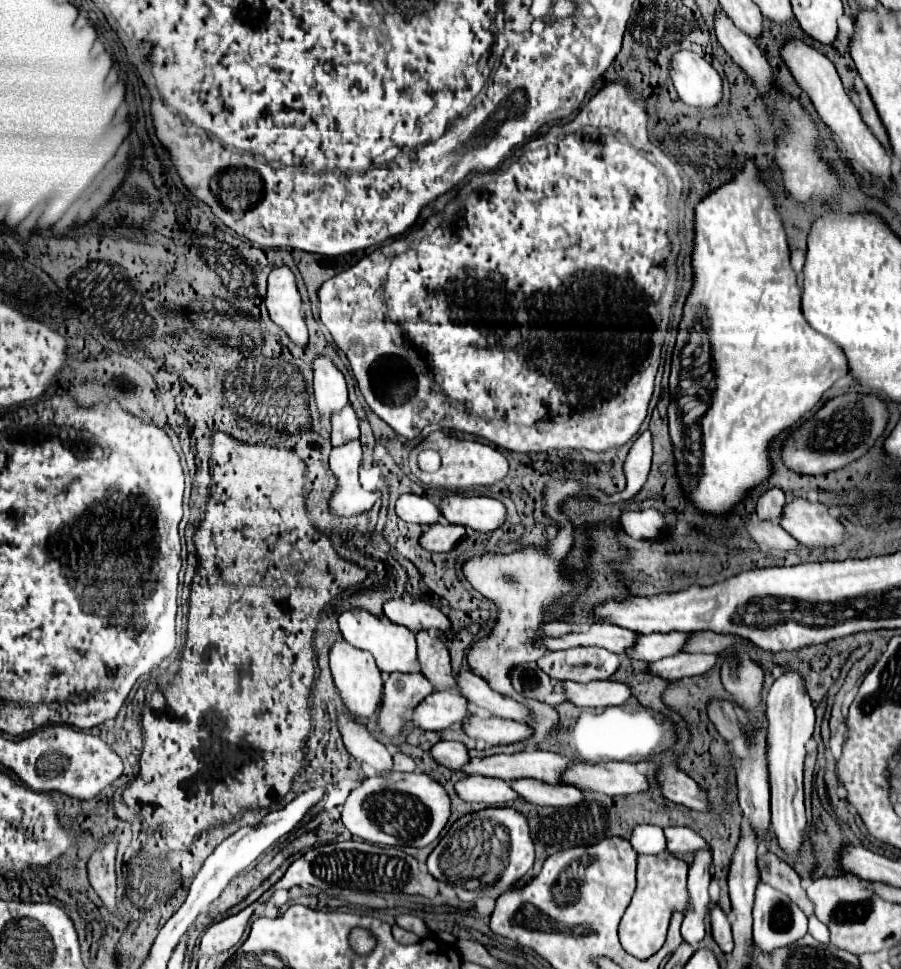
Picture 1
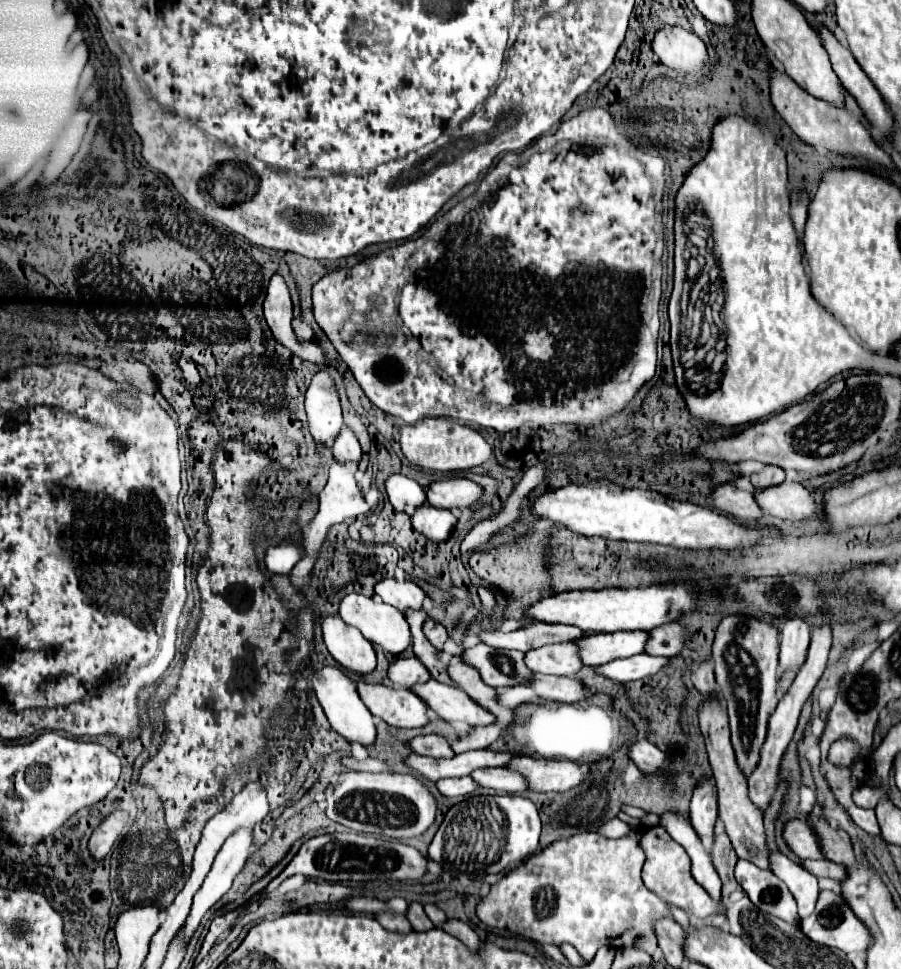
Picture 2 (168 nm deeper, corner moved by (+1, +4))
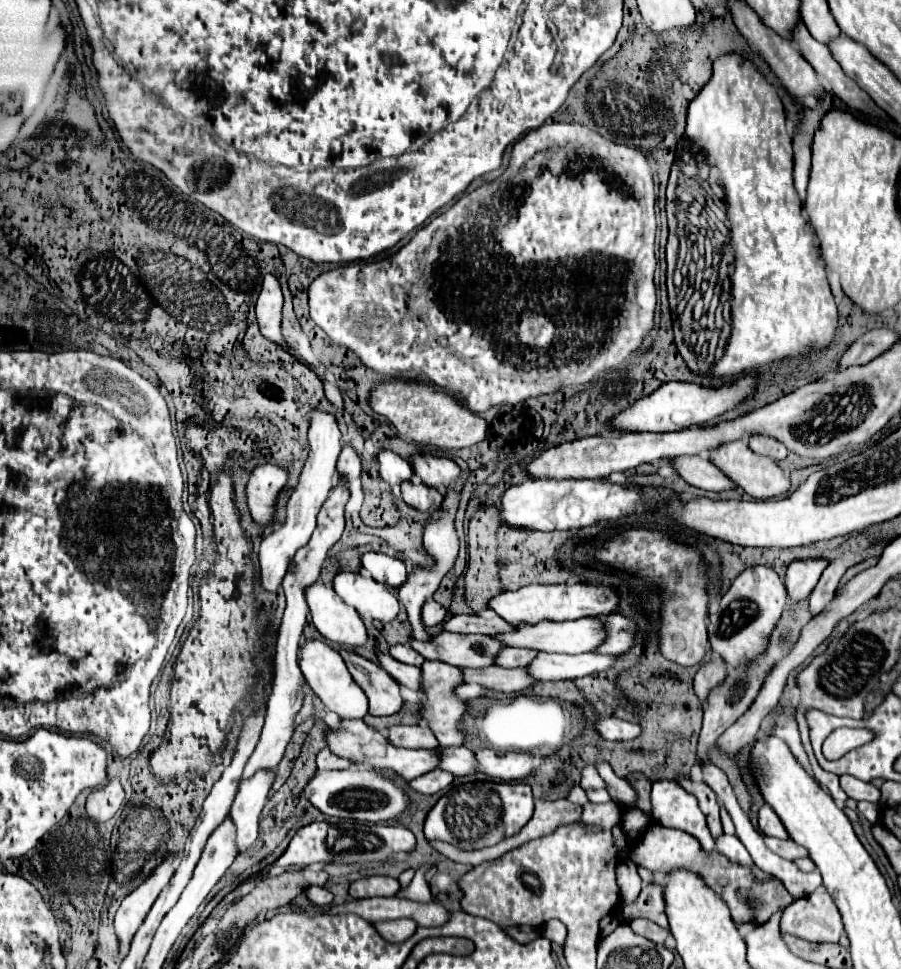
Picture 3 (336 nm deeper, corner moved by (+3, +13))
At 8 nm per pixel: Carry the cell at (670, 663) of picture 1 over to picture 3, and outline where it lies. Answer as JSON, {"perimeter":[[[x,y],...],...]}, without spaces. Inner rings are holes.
{"perimeter":[[[539,653],[531,669],[531,675],[537,681],[561,681],[561,679],[577,679],[585,675],[593,675],[605,671],[615,665],[619,655],[557,655],[557,653]]]}

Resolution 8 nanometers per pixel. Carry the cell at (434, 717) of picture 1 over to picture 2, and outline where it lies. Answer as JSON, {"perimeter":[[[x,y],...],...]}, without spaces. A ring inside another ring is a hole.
{"perimeter":[[[357,684],[359,696],[369,712],[395,728],[421,728],[429,722],[427,704],[405,688],[389,688],[383,684]]]}

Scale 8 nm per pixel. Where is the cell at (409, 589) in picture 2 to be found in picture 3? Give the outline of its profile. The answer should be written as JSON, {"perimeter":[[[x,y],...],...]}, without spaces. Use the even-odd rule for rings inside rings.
{"perimeter":[[[365,553],[361,561],[363,561],[363,569],[367,569],[377,583],[387,585],[389,589],[399,589],[409,577],[405,563],[395,557],[383,553]]]}

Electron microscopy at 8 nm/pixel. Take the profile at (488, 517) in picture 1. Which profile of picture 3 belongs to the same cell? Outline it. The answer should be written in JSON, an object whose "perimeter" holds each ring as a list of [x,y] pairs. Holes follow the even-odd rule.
{"perimeter":[[[415,455],[413,457],[413,473],[427,487],[445,487],[449,489],[461,475],[461,467],[445,457],[431,455]]]}

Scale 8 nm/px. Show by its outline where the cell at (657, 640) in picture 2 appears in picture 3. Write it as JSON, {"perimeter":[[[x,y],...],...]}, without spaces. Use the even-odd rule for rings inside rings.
{"perimeter":[[[615,613],[611,617],[603,617],[603,619],[607,619],[607,623],[611,623],[611,639],[607,639],[607,643],[603,643],[603,647],[599,647],[599,651],[595,651],[595,653],[619,655],[619,653],[629,651],[637,641],[637,623],[619,613]]]}

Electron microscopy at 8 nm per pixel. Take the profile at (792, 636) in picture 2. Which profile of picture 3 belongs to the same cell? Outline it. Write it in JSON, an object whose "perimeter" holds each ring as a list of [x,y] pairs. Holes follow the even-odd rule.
{"perimeter":[[[807,559],[807,561],[793,561],[787,567],[785,587],[787,595],[793,603],[801,603],[809,597],[813,587],[817,585],[821,573],[825,571],[829,563],[823,559]]]}

